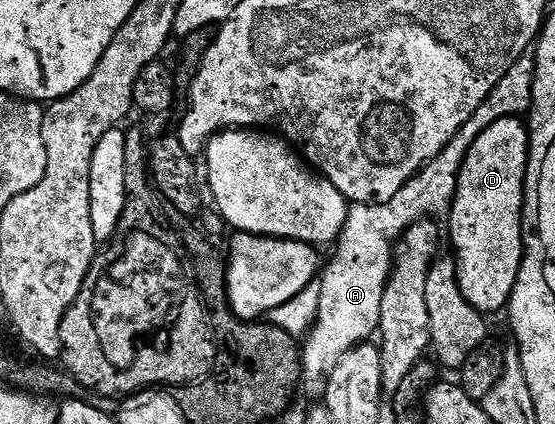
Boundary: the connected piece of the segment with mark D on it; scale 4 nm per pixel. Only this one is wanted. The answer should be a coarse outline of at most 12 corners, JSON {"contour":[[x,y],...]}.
{"contour":[[530,134],[472,143],[448,214],[464,299],[505,310],[524,256]]}

